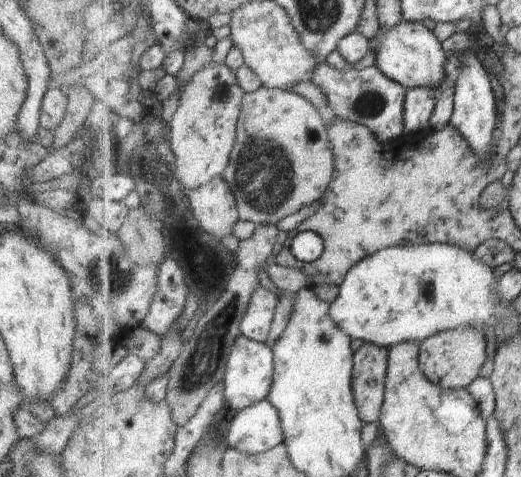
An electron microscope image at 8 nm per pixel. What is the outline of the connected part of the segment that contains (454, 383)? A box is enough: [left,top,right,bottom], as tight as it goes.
[421,328,488,389]

